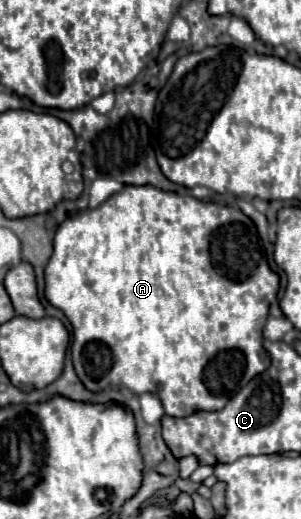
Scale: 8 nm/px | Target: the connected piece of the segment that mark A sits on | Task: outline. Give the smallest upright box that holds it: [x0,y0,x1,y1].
[45,186,279,416]

